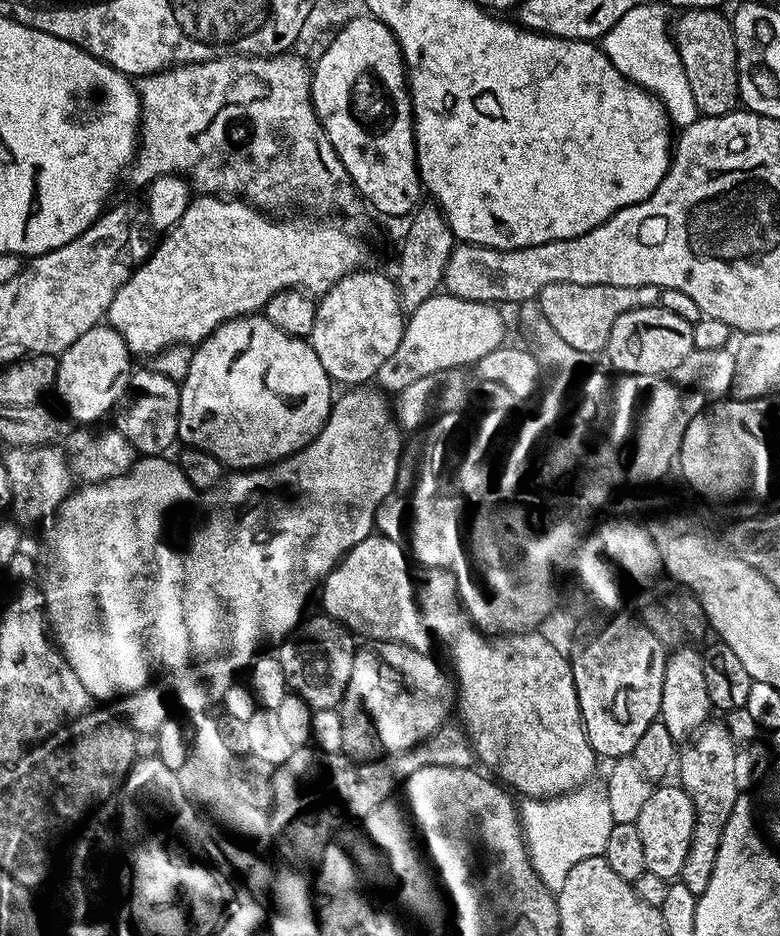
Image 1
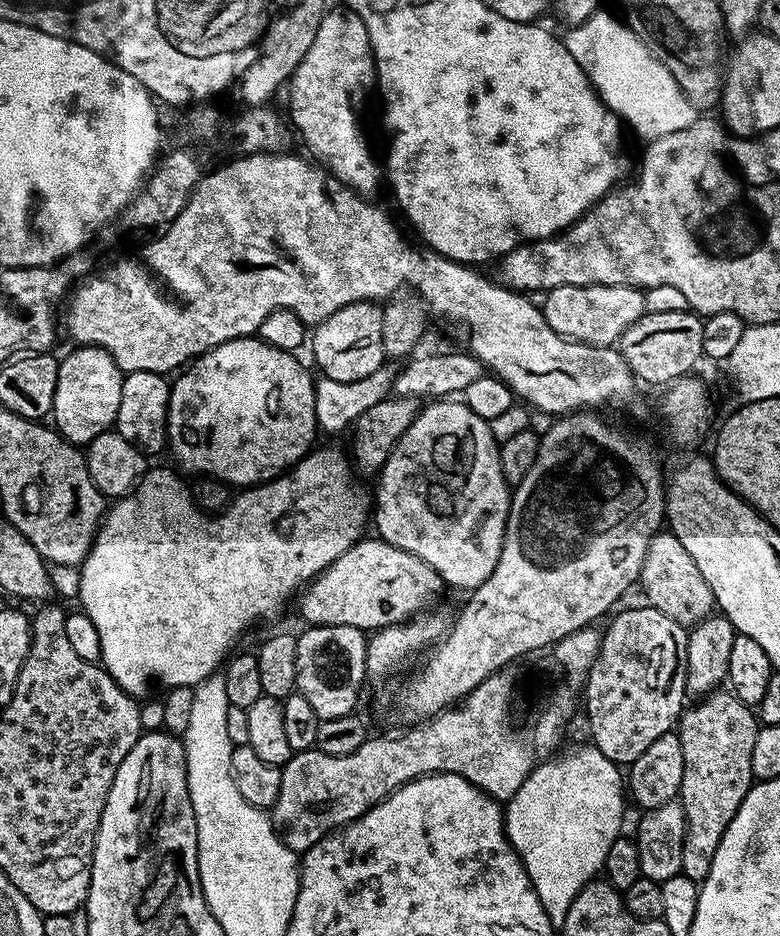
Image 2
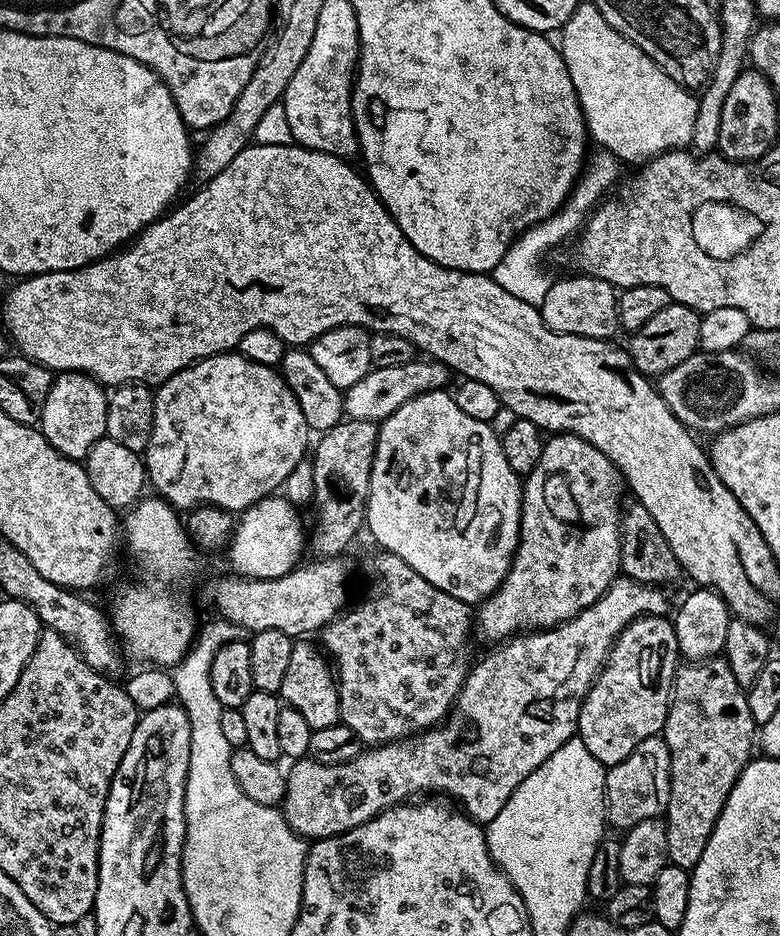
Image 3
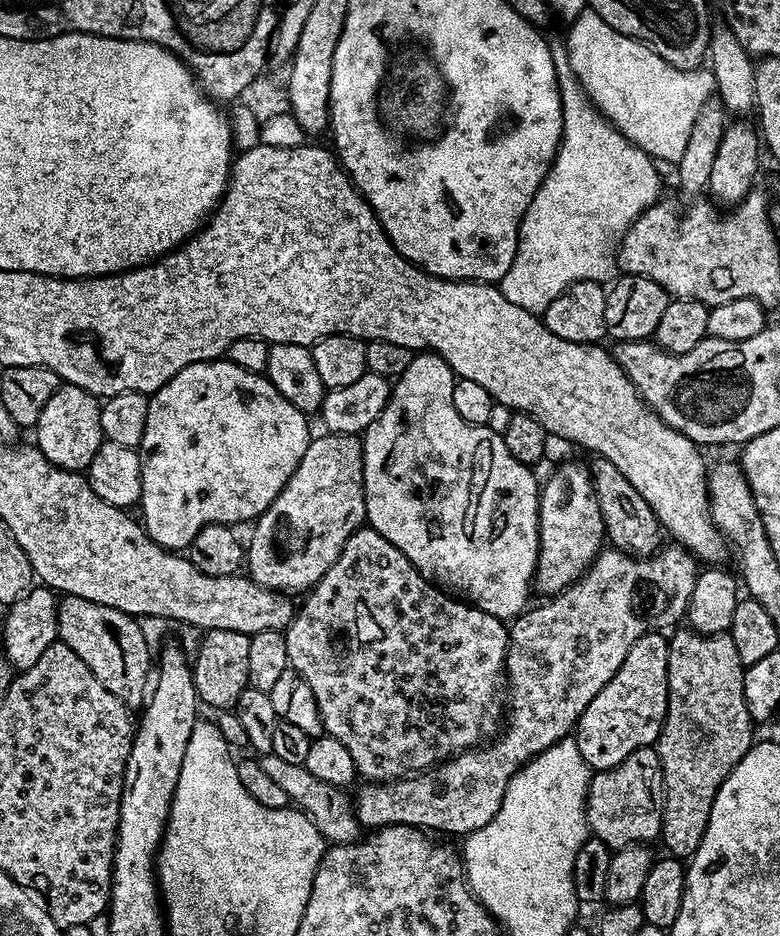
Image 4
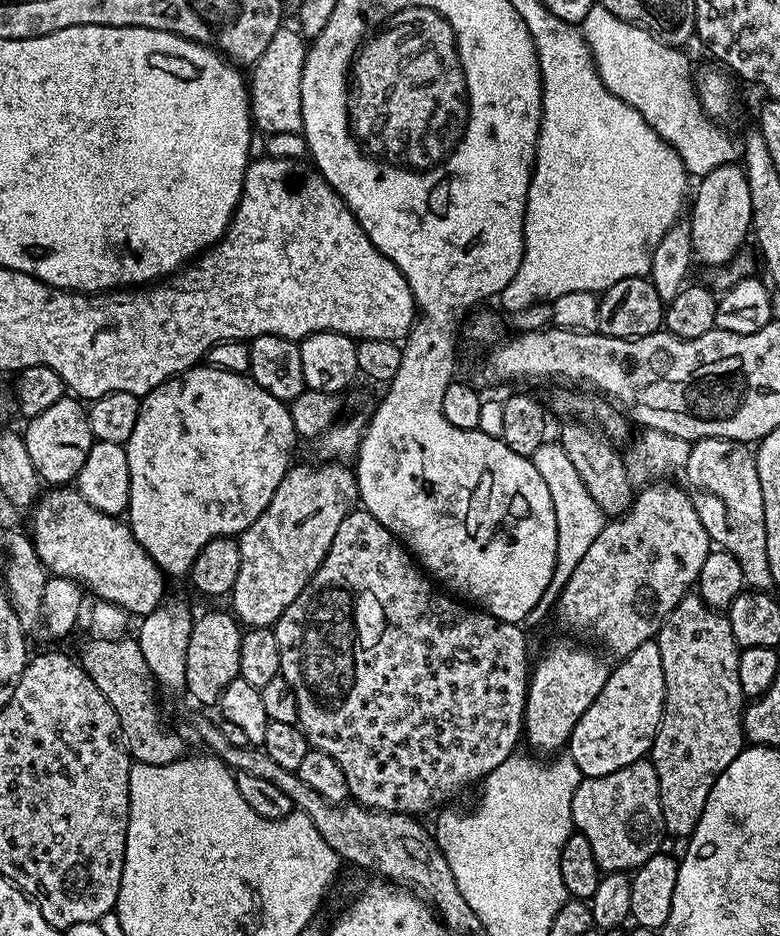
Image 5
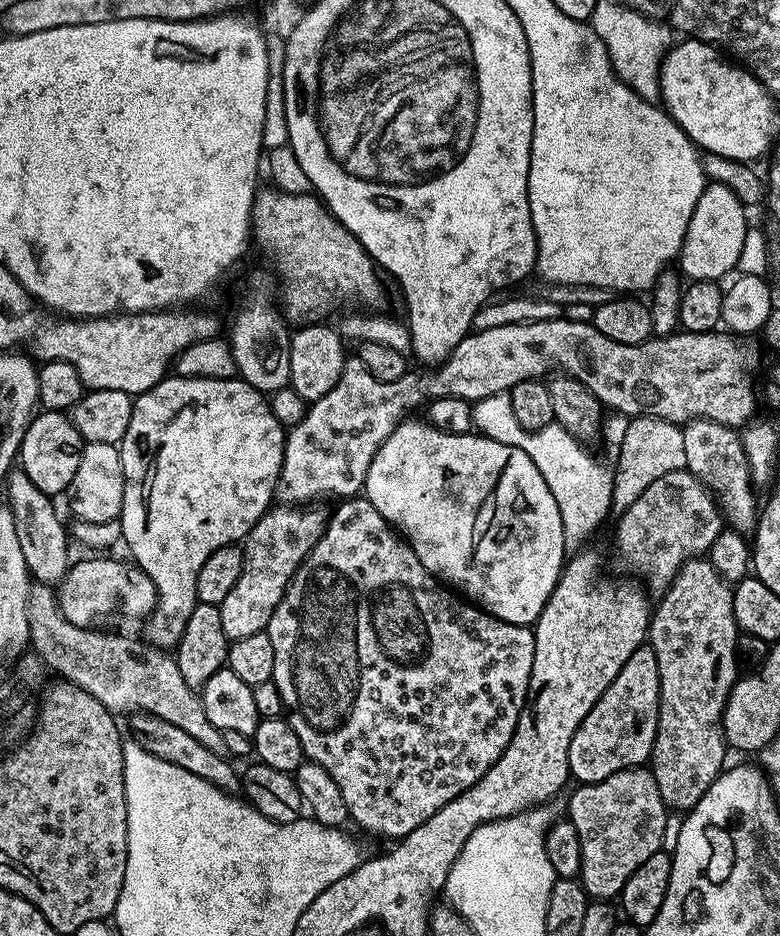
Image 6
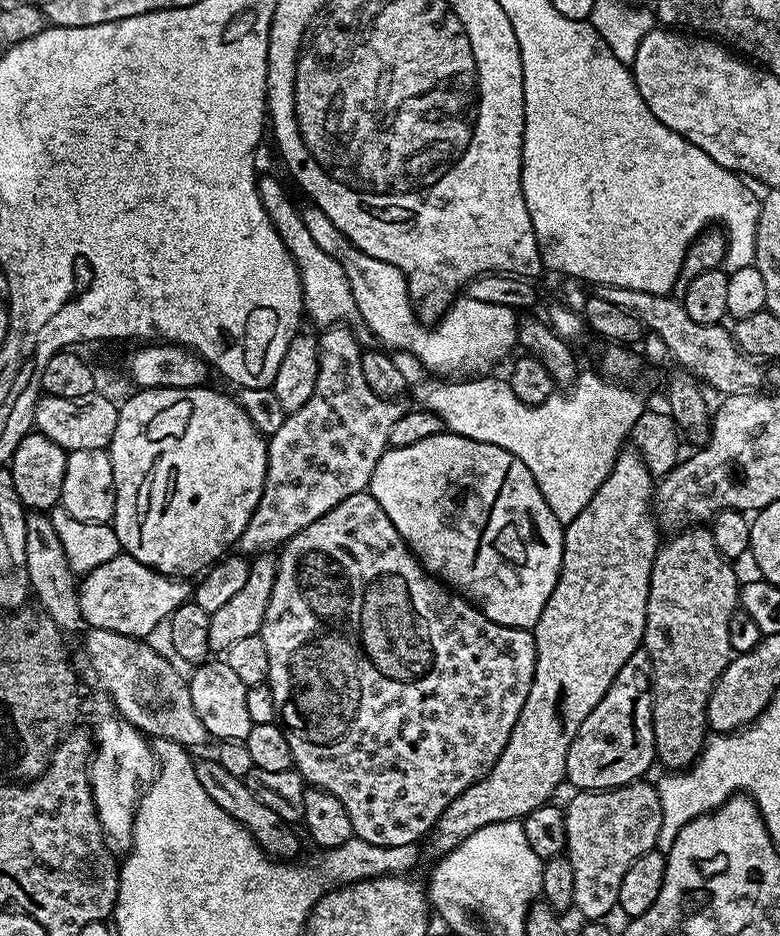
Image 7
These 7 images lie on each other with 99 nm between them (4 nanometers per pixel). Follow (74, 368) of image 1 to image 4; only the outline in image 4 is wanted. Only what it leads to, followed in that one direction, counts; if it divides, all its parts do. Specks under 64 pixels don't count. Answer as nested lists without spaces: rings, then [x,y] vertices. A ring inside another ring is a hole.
[[[61,383],[59,390],[50,394],[50,402],[46,402],[34,426],[35,447],[54,466],[83,473],[90,462],[94,462],[94,454],[98,454],[101,444],[105,443],[100,406],[101,401],[86,390],[73,384]]]

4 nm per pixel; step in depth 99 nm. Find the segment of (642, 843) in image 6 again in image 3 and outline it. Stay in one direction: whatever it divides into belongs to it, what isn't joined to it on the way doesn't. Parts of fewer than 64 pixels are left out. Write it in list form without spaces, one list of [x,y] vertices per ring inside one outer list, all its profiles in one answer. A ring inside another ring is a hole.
[[[663,735],[638,742],[622,762],[611,765],[604,778],[604,794],[606,820],[611,827],[613,824],[619,830],[627,830],[638,826],[638,822],[663,817],[668,811],[670,798],[670,750]]]

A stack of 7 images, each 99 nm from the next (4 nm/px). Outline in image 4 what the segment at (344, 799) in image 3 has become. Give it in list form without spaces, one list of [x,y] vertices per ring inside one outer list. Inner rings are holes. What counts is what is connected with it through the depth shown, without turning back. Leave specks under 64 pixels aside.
[[[613,546],[605,547],[598,553],[595,560],[584,572],[580,579],[575,580],[571,586],[560,592],[559,595],[551,597],[547,602],[540,602],[535,606],[529,607],[520,613],[511,621],[508,630],[508,653],[506,654],[506,662],[504,663],[504,671],[506,673],[506,723],[503,725],[502,731],[491,742],[485,743],[483,746],[469,748],[466,752],[458,752],[455,756],[439,763],[434,768],[427,769],[419,774],[405,776],[401,779],[391,782],[364,782],[361,788],[354,792],[354,807],[356,816],[360,819],[361,825],[365,829],[375,830],[378,828],[389,828],[391,824],[405,824],[411,828],[427,830],[429,833],[449,832],[452,836],[463,838],[469,836],[474,830],[482,830],[482,826],[486,826],[486,822],[490,822],[490,818],[494,818],[494,814],[498,814],[498,810],[502,806],[502,798],[508,789],[510,778],[515,772],[520,771],[529,760],[534,759],[539,752],[544,752],[550,746],[554,746],[558,741],[565,739],[580,723],[580,716],[586,710],[586,706],[596,695],[602,690],[602,686],[606,686],[606,682],[610,682],[610,678],[614,678],[614,674],[618,674],[618,666],[622,666],[622,662],[626,658],[626,654],[630,654],[630,646],[634,646],[634,642],[638,642],[638,638],[642,638],[647,632],[655,632],[657,630],[668,630],[685,619],[688,611],[688,603],[690,602],[690,594],[694,594],[694,582],[698,571],[698,561],[691,552],[679,546],[661,547],[659,551],[653,553],[647,559],[639,559],[629,556],[625,552]]]

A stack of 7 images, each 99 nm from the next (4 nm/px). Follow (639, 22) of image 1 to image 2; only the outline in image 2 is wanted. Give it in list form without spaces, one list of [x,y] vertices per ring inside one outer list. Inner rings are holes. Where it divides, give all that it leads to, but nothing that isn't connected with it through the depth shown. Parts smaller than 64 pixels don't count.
[[[597,10],[586,22],[569,27],[568,36],[563,37],[564,45],[584,67],[592,87],[600,93],[609,109],[615,110],[640,131],[644,142],[689,128],[698,118],[698,109],[686,98],[674,74],[666,70],[664,63],[644,45],[642,38],[638,38],[634,29],[629,28],[619,15],[611,16],[604,11]]]

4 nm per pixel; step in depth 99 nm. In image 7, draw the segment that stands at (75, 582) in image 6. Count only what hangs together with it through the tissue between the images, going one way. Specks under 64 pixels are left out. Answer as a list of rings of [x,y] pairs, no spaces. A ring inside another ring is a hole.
[[[121,554],[102,562],[94,570],[83,573],[78,584],[82,618],[88,628],[101,628],[137,638],[151,637],[156,627],[163,625],[178,610],[189,603],[194,588],[187,579],[163,576],[133,556]]]

